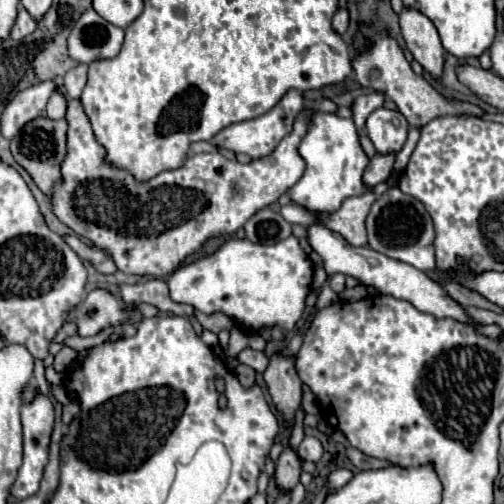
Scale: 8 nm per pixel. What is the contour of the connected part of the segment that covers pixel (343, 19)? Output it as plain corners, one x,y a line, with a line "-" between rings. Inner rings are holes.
344,8
334,14
334,18
332,18
332,28
334,28
338,34
344,34
344,32
346,32
346,28
348,28
348,12
346,12

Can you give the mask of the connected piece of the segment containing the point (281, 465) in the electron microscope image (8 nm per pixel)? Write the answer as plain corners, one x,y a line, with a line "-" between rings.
290,444
284,446
284,452
276,460
276,474
274,474
276,486
284,492
290,492
300,482
300,472
302,472
300,468
302,468
302,460
298,452

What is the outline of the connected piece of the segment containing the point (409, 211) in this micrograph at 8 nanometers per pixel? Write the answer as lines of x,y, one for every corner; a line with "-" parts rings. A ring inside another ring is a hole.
394,188
384,192
370,208
370,214
366,218
368,228
368,246
380,254
386,254
388,258
406,262
414,268
420,268
424,272
434,270
434,222
422,202
416,198
404,194
402,190

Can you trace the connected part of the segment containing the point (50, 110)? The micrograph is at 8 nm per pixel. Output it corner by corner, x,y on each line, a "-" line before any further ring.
56,90
50,100
48,100
48,106
46,106
46,118
50,120
58,120
58,118
64,118
66,114
66,100
64,96

